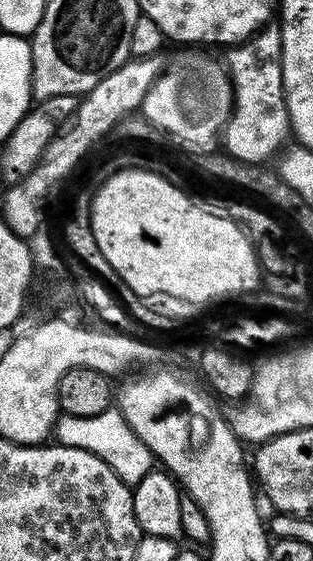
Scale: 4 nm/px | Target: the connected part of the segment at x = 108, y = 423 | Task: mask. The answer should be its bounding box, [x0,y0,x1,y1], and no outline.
[53,406,155,488]

